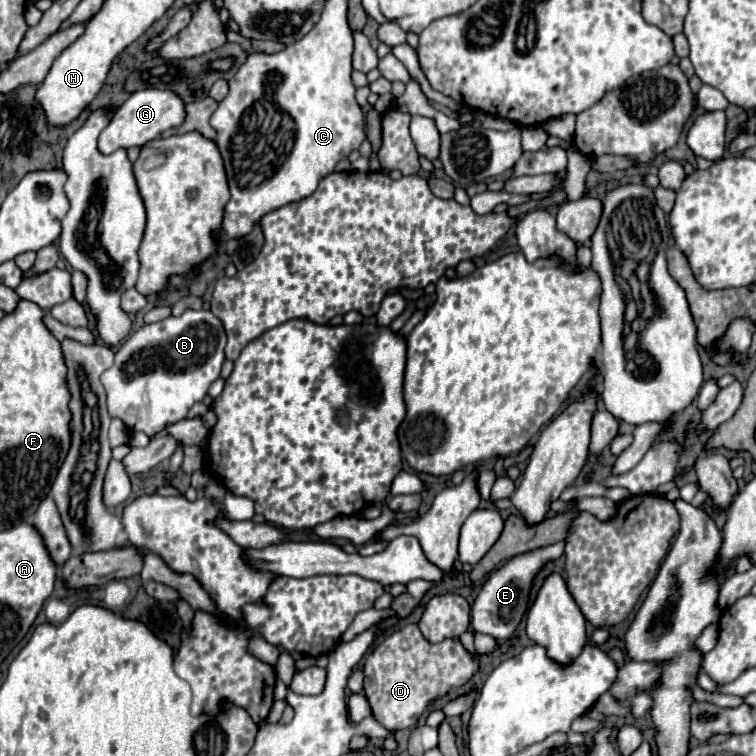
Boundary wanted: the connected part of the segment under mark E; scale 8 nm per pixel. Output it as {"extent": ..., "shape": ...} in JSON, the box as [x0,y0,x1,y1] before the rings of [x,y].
{"extent":[471,540,565,642],"shape":[[[565,540],[543,546],[543,548],[535,548],[531,552],[525,552],[525,554],[517,554],[511,560],[507,560],[501,568],[497,568],[487,578],[487,582],[483,584],[481,592],[477,594],[477,598],[473,602],[473,608],[471,608],[471,626],[473,626],[473,630],[481,632],[481,634],[489,634],[499,642],[509,640],[515,634],[523,614],[527,612],[533,578],[541,572],[541,568],[547,562],[561,558],[563,552],[565,552]]]}

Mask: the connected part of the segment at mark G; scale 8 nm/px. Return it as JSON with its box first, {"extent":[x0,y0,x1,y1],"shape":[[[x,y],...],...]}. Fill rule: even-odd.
{"extent":[99,88,185,154],"shape":[[[147,88],[147,90],[139,90],[133,92],[129,96],[129,100],[125,100],[115,116],[111,118],[109,126],[101,132],[99,136],[99,150],[103,154],[111,154],[117,148],[131,148],[131,146],[143,146],[149,140],[159,138],[161,132],[181,126],[185,120],[185,104],[181,100],[179,94],[171,92],[171,90],[157,90],[157,88]]]}

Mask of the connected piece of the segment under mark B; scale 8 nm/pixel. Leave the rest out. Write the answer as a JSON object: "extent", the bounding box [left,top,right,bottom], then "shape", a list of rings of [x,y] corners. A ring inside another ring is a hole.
{"extent":[101,310,227,436],"shape":[[[185,310],[181,316],[169,316],[143,328],[147,330],[139,338],[139,348],[137,332],[133,332],[117,348],[115,364],[103,372],[101,382],[107,392],[109,416],[121,418],[129,432],[155,436],[169,424],[183,420],[189,408],[205,398],[211,382],[219,378],[227,336],[221,320],[209,310]],[[137,372],[143,376],[145,394],[137,394]]]}

